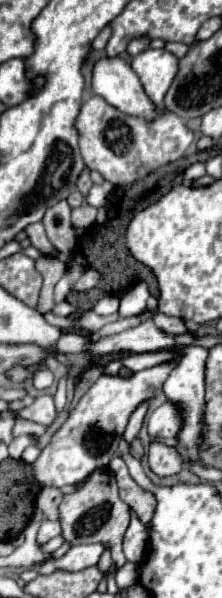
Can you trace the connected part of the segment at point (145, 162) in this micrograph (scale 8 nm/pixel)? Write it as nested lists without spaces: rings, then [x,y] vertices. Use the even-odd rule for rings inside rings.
[[[92,95],[82,103],[74,127],[78,131],[78,145],[86,167],[98,171],[114,185],[132,185],[158,167],[184,157],[184,151],[194,139],[186,123],[168,109],[158,111],[152,121],[146,121],[144,117],[122,113],[98,95]]]

